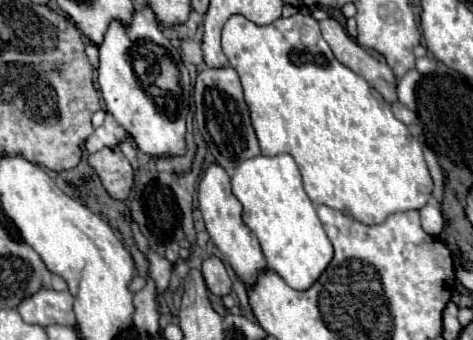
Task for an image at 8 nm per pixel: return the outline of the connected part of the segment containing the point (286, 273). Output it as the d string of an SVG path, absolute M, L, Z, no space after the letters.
M260 154L260 156L244 160L236 168L236 174L232 176L232 192L244 206L242 220L256 234L256 238L262 246L264 258L266 258L266 266L270 270L274 270L294 290L310 288L314 284L314 280L322 274L322 270L326 270L326 266L330 264L332 244L322 228L322 222L318 220L314 204L310 202L310 198L306 196L306 192L302 188L300 170L298 170L294 158L290 154L278 154L278 156L262 156Z

